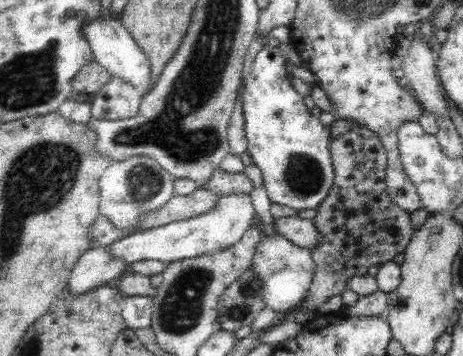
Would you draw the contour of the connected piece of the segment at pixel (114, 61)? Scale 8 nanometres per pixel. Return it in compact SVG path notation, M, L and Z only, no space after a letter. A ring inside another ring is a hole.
M101 19L91 23L85 29L85 39L91 45L91 51L95 55L95 63L99 63L111 77L117 77L119 81L131 85L135 91L139 91L143 97L153 91L153 73L151 73L151 63L147 55L139 49L131 33L125 29L121 21L115 19Z

